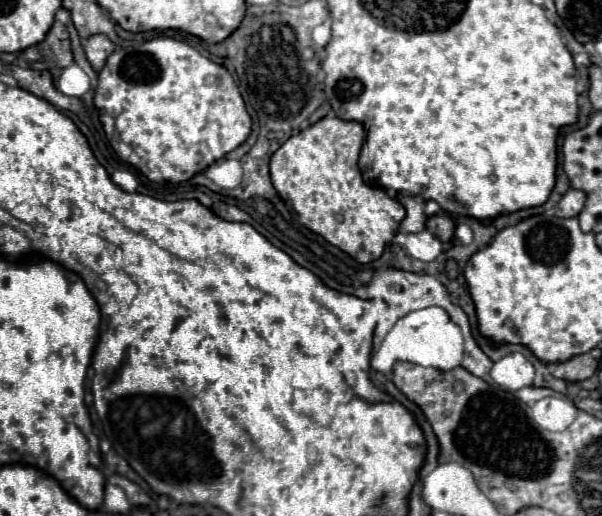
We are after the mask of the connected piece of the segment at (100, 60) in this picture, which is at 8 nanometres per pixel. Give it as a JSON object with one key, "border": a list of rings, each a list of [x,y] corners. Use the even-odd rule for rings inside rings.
{"border":[[[94,34],[88,40],[82,42],[84,46],[84,54],[88,58],[88,62],[92,64],[92,68],[98,72],[104,66],[104,60],[108,54],[114,52],[114,44],[106,34]]]}

